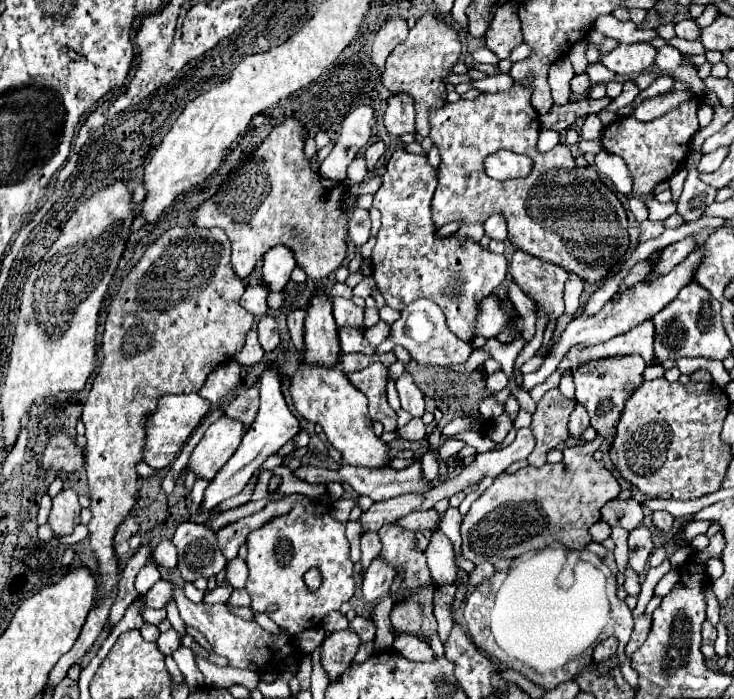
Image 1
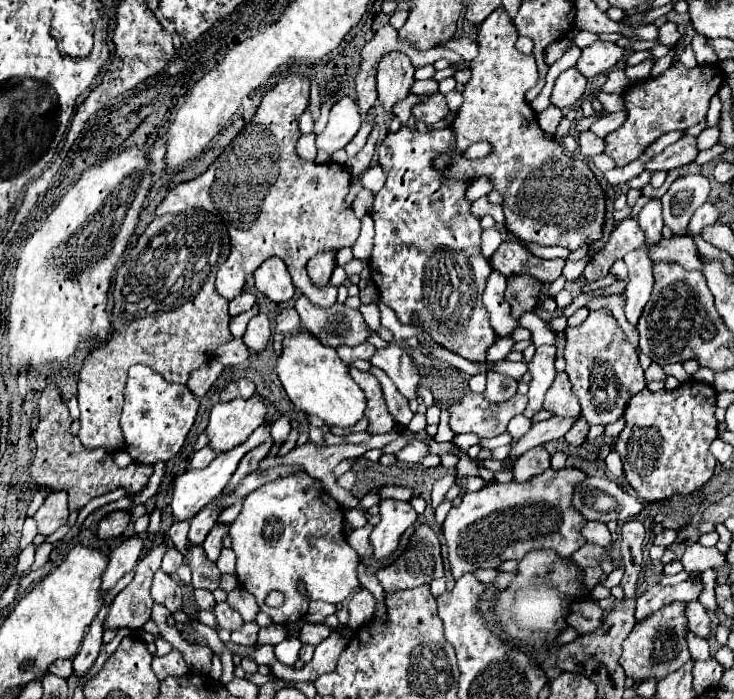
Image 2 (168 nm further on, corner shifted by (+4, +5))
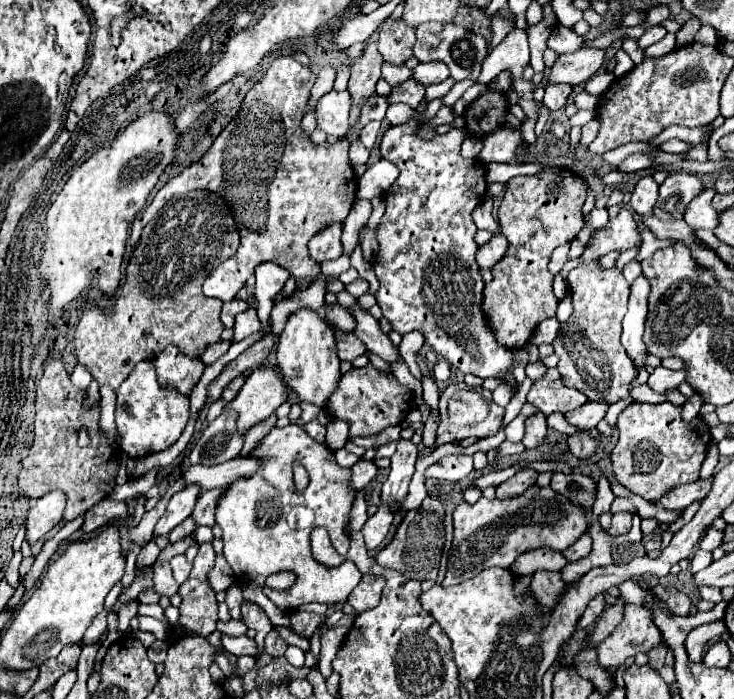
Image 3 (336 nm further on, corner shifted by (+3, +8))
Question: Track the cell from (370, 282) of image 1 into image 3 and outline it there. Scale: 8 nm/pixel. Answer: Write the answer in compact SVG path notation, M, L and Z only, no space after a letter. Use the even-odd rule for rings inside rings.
M342 290L337 295L337 303L343 305L345 309L349 309L355 319L357 319L357 327L355 327L355 335L367 345L367 349L375 355L379 355L383 361L387 363L395 363L395 361L401 361L401 353L399 349L391 343L389 335L385 335L381 329L379 329L379 321L375 317L371 317L365 309L361 309L357 305L357 299L351 297L347 290Z

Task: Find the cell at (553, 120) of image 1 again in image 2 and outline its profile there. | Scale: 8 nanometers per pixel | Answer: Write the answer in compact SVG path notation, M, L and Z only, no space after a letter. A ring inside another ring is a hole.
M670 48L670 52L666 54L666 56L662 56L662 58L658 58L656 60L656 64L654 64L654 68L652 68L652 78L656 78L656 76L660 76L666 68L670 68L672 66L672 60L674 60L674 48Z

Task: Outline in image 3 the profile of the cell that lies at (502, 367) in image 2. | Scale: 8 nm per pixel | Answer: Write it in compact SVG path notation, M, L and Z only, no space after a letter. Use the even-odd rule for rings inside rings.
M505 383L505 385L499 385L495 391L493 391L493 401L501 407L505 407L509 403L509 399L513 397L513 391L515 387L511 383Z

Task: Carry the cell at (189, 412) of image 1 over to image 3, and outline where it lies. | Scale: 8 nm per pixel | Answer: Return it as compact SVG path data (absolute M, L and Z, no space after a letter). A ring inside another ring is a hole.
M141 361L135 365L131 375L116 390L117 404L115 423L123 443L121 449L131 455L131 459L143 459L151 453L171 447L183 433L191 417L189 395L181 395L175 387L163 387L157 381L157 371L153 361Z

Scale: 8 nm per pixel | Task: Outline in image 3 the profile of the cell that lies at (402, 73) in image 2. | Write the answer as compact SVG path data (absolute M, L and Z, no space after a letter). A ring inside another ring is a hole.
M385 19L379 31L379 53L383 61L389 65L403 65L409 57L413 57L415 45L415 29L405 27L403 21Z

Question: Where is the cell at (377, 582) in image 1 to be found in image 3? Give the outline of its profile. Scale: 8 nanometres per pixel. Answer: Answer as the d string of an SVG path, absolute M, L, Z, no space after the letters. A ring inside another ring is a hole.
M399 439L397 451L391 457L391 473L383 483L381 491L381 503L387 505L389 509L393 509L395 503L405 501L409 481L415 471L415 461L417 461L417 447L409 439Z

